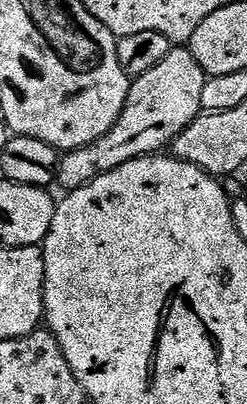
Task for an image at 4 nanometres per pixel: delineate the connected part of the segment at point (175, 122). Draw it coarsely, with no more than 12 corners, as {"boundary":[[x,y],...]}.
{"boundary":[[190,48],[132,80],[107,134],[62,154],[63,191],[166,150],[204,112]]}

